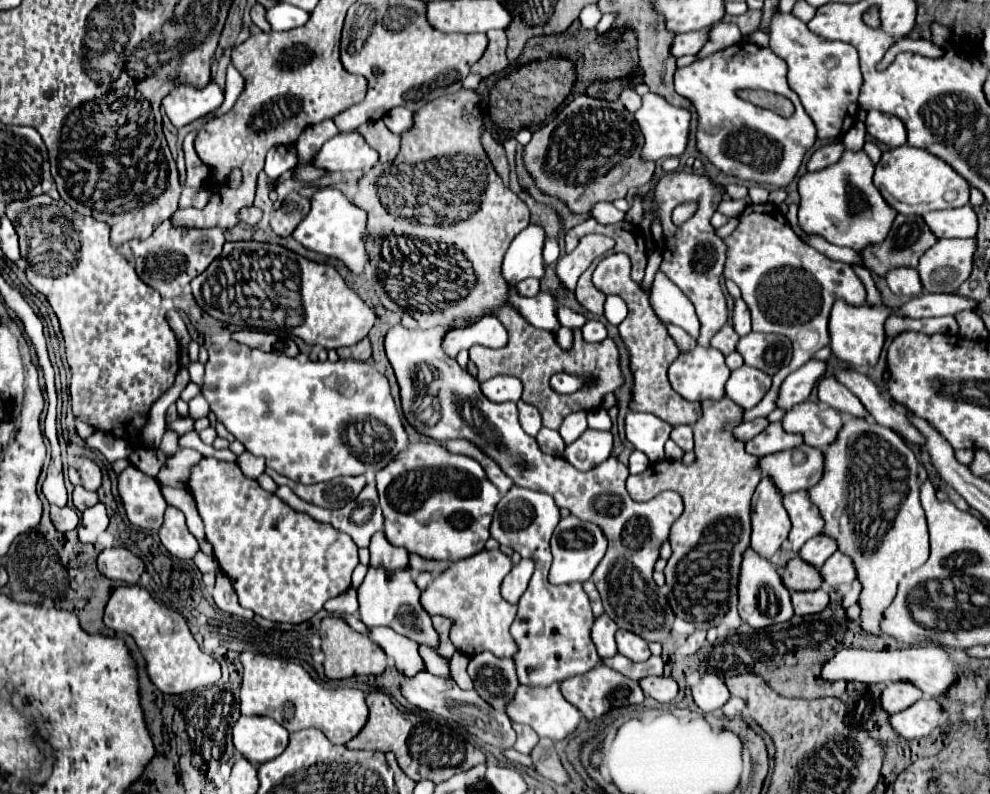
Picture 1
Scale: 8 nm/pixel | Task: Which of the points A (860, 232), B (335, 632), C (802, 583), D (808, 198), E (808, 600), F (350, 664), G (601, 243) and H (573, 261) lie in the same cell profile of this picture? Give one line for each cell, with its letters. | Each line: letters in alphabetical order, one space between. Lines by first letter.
A D
B F
C
E
G H

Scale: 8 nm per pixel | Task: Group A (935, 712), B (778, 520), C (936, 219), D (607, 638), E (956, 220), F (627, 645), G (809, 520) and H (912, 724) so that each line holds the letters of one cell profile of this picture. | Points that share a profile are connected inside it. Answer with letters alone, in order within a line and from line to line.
A H
B
C E
D
F
G

